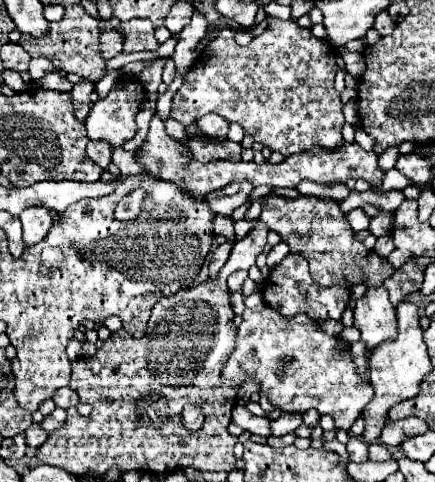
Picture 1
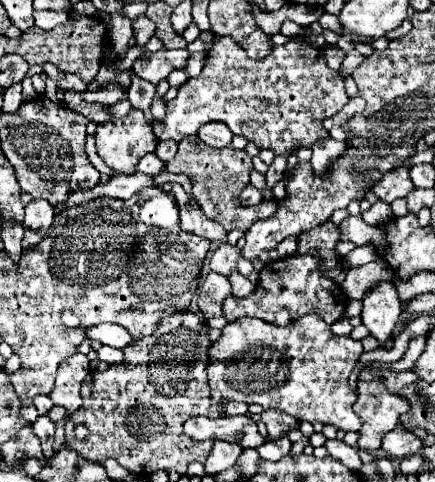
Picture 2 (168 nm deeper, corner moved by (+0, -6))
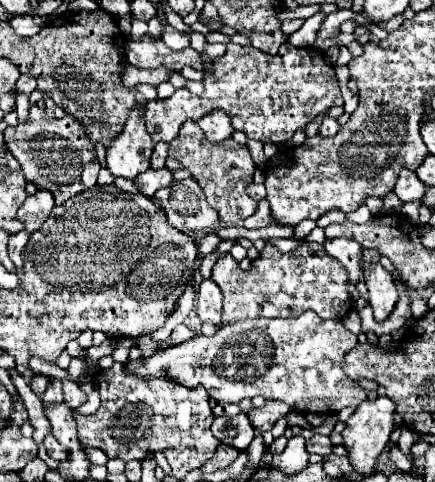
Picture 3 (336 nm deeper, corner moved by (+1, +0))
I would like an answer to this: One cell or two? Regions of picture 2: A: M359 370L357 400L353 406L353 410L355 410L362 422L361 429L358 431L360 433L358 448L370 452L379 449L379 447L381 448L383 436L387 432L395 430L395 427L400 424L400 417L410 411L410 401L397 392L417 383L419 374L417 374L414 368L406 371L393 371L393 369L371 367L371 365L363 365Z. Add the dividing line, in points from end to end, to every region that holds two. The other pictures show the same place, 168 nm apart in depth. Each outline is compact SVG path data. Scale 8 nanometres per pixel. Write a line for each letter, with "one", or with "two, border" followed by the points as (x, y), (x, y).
A: one

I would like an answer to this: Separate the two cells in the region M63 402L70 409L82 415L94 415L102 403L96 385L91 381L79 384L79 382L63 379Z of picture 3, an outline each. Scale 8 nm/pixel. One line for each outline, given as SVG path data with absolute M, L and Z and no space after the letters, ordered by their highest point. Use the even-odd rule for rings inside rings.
M63 379L61 381L63 388L63 402L65 402L70 409L78 409L81 405L87 402L86 392L81 389L79 382L70 381L70 379Z
M91 381L80 385L81 389L86 392L87 402L73 411L82 415L94 415L102 403L99 391Z

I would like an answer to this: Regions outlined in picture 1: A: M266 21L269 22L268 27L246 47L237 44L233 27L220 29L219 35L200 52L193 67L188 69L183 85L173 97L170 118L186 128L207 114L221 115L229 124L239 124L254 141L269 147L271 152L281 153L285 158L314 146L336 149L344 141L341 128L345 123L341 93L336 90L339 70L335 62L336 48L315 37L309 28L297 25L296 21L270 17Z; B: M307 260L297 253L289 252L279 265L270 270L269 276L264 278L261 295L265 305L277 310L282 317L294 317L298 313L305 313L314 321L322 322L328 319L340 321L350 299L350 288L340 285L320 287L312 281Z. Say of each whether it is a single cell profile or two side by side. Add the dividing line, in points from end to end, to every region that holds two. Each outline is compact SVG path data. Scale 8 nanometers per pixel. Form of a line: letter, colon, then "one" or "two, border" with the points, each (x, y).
A: one
B: one

